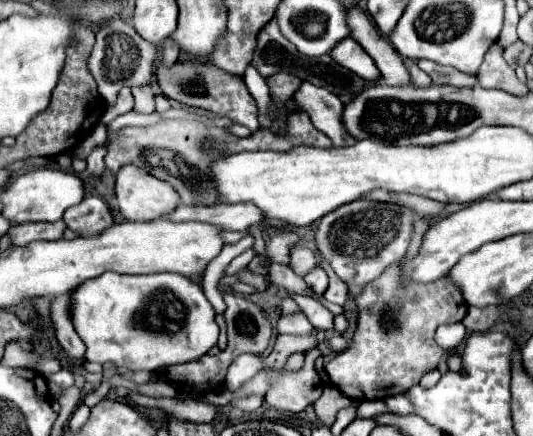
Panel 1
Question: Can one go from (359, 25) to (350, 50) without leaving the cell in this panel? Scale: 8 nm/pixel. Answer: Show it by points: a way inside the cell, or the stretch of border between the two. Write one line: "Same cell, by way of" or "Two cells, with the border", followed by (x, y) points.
Two cells, with the border (349, 35), (377, 63), (382, 81)

